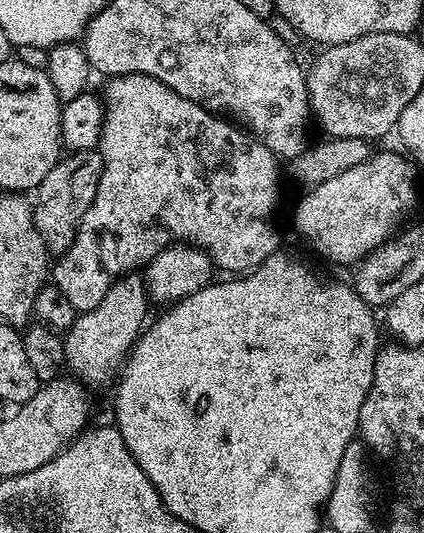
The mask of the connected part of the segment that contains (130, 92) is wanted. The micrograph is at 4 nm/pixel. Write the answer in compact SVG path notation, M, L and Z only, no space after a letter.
M122 73L120 77L111 77L108 85L101 92L101 100L105 106L103 110L103 130L99 136L97 151L103 156L103 170L101 171L101 183L97 183L97 195L93 195L93 203L89 211L79 224L79 230L75 241L69 247L67 253L58 258L53 265L53 283L73 303L73 307L79 313L88 313L101 299L105 299L105 291L119 278L142 270L163 249L171 245L192 245L195 249L201 249L211 259L211 264L216 270L224 269L227 275L242 275L256 269L261 262L269 259L269 255L280 252L279 233L275 230L275 208L279 205L279 164L280 158L258 137L252 135L246 128L238 129L230 120L216 115L204 105L193 103L177 91L165 87L157 79L140 73Z

